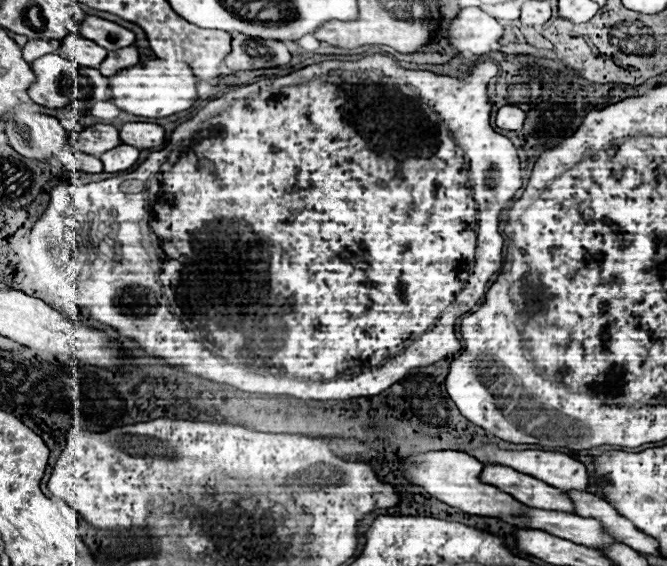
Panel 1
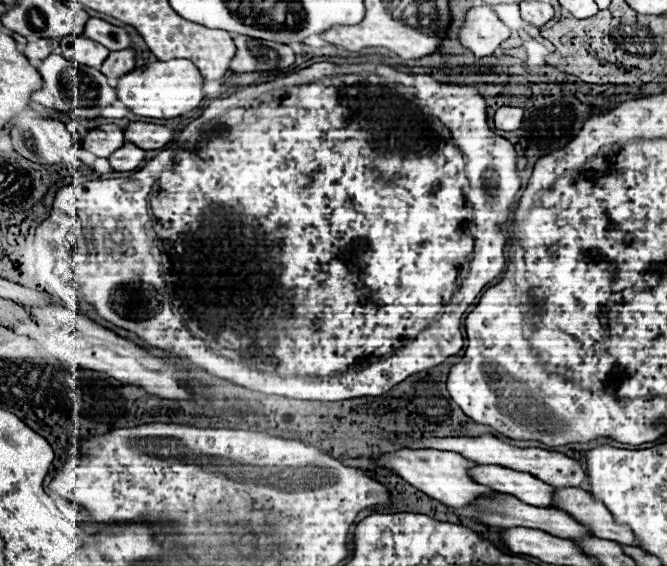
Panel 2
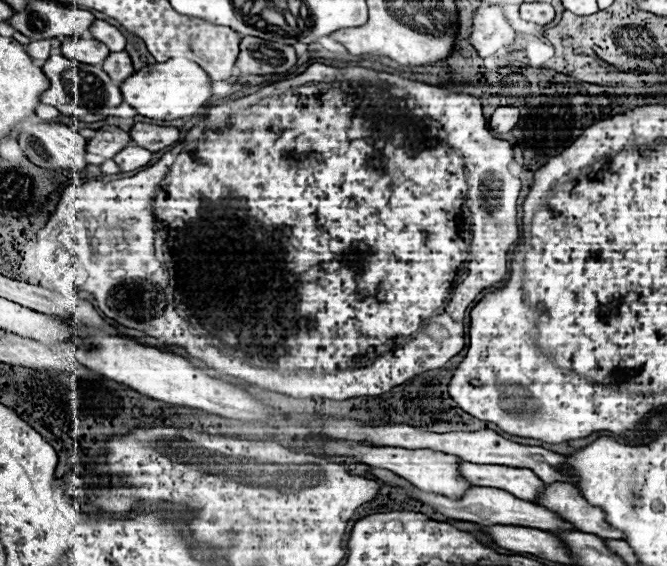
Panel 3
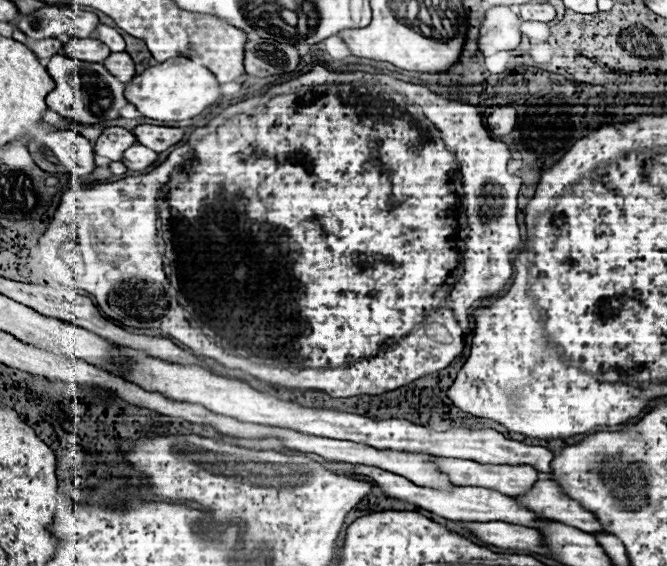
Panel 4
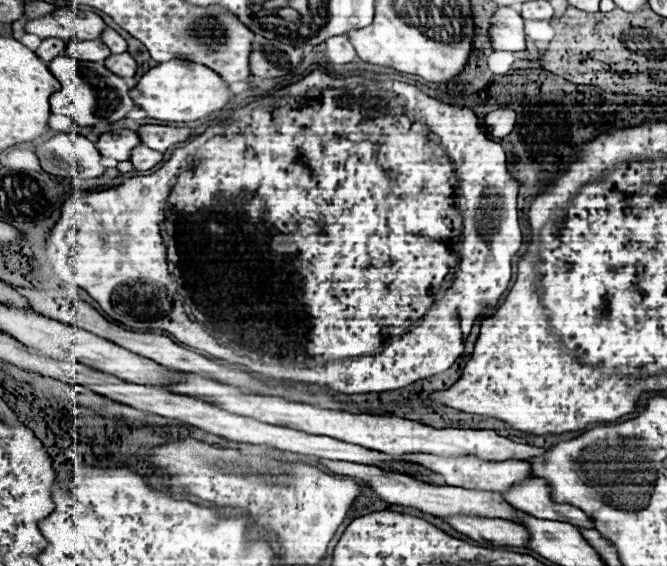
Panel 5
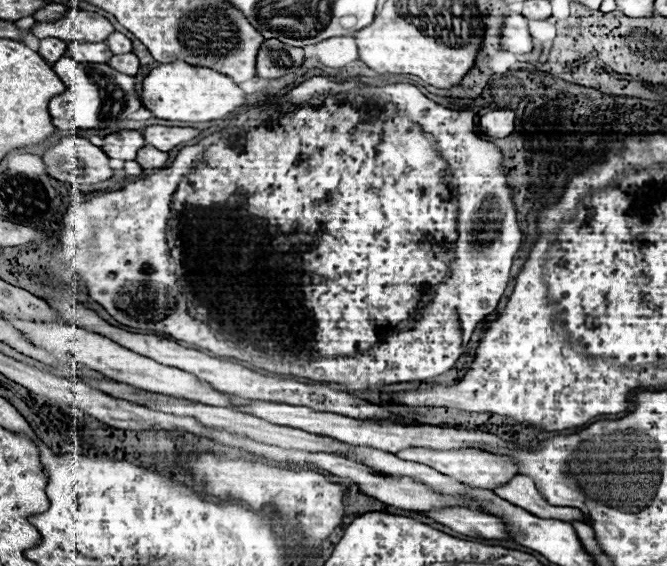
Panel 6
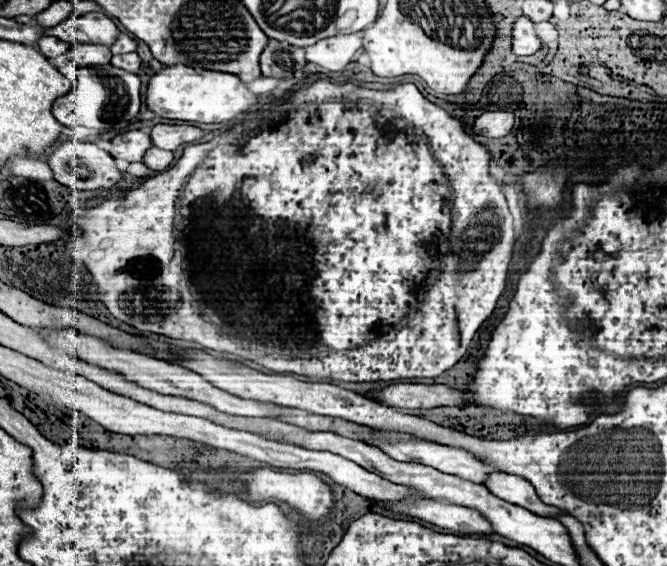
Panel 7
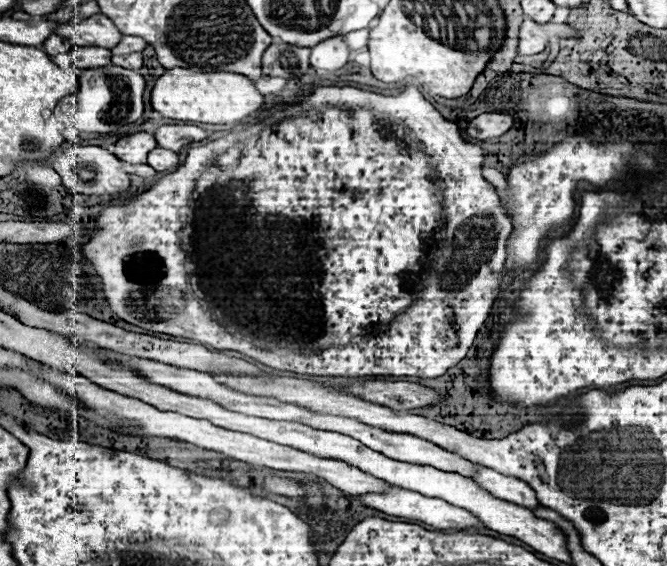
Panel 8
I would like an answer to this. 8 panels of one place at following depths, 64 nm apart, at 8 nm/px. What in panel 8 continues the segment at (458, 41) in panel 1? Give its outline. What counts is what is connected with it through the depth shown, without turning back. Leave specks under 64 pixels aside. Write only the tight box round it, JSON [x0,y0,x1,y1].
[518,18,578,54]

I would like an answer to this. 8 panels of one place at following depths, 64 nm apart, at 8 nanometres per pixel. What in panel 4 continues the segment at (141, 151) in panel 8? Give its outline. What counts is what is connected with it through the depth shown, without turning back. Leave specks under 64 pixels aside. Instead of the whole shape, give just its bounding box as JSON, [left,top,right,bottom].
[94,126,136,162]

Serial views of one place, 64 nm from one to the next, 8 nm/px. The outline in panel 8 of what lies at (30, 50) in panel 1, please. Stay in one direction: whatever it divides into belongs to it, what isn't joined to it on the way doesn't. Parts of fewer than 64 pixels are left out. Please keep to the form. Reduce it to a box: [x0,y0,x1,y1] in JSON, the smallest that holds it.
[44,34,70,56]

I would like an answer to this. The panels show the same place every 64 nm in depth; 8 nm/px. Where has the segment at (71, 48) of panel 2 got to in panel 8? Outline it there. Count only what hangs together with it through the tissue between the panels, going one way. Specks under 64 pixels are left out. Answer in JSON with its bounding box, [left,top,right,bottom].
[70,46,112,70]

